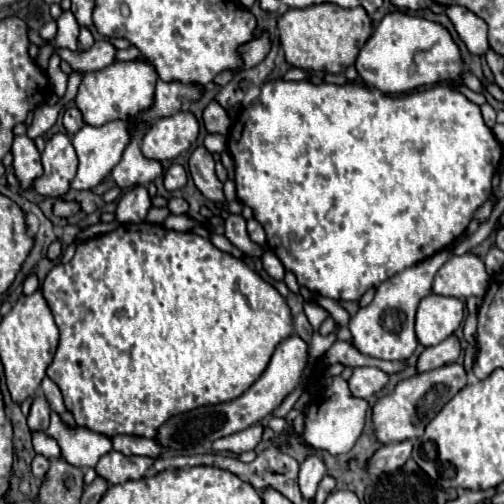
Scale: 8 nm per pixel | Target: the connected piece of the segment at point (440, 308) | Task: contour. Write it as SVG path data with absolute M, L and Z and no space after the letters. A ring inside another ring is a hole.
M430 293L418 305L416 335L424 347L438 345L450 337L464 319L464 303L456 297Z

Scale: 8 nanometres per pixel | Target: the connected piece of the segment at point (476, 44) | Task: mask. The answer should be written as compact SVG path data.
M460 5L448 7L446 15L454 23L458 37L464 41L464 45L468 47L470 53L484 55L488 51L488 39L486 39L488 25L484 23L484 19L476 17L472 11L468 11L466 7L460 7Z

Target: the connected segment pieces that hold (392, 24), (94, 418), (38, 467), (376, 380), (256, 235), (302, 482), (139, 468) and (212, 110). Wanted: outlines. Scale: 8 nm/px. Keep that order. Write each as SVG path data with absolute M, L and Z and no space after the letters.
M388 13L356 57L358 75L382 93L402 93L436 81L460 81L464 63L450 33L432 21L406 13Z
M148 221L138 225L120 225L110 233L80 243L76 247L74 257L68 263L56 265L48 273L48 277L42 283L42 295L60 329L60 345L46 375L60 387L66 409L74 415L76 423L104 437L114 437L124 433L124 435L138 435L138 437L152 439L152 435L156 435L156 427L160 427L160 423L164 423L172 415L202 405L224 403L240 397L264 373L276 345L286 337L294 335L290 307L286 305L284 297L268 281L264 281L254 269L250 269L242 259L222 253L212 245L210 239L204 239L192 231L186 233L168 231L164 225L152 225Z
M36 455L36 457L34 457L34 461L32 461L32 473L34 473L40 481L44 481L44 477L46 477L46 473L48 473L48 467L50 467L50 463L48 463L46 457L42 457L42 455Z
M356 367L352 377L348 379L348 387L352 397L370 399L388 383L388 375L376 367Z
M248 219L248 237L256 243L256 245L264 245L266 243L266 233L264 233L264 227L256 221L256 219Z
M314 453L306 455L306 459L300 465L300 479L298 479L300 491L302 491L302 495L304 495L306 501L310 501L312 495L316 495L318 483L320 483L320 479L324 475L326 475L324 461L318 455L314 455Z
M110 451L100 459L100 463L94 467L98 477L106 479L110 485L126 483L132 479L142 479L144 471L152 467L150 457L126 457L118 451Z
M212 101L206 109L204 109L204 125L208 129L208 133L220 133L220 135L226 135L228 129L230 129L230 117L228 113L216 103Z

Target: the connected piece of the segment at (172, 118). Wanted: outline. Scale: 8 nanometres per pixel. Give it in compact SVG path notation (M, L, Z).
M178 111L168 117L160 117L148 129L142 139L142 153L148 159L166 161L176 159L180 153L188 151L198 139L200 123L190 111Z

